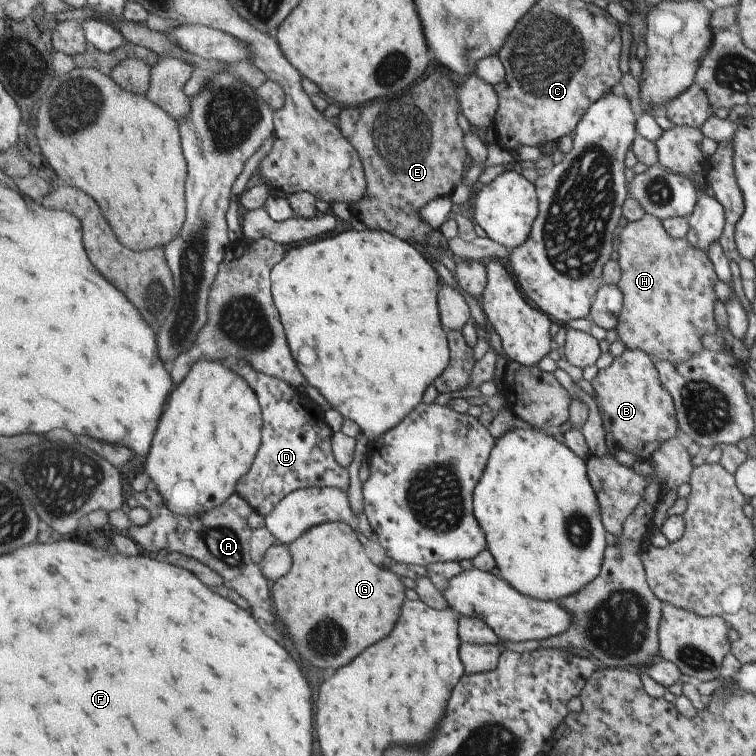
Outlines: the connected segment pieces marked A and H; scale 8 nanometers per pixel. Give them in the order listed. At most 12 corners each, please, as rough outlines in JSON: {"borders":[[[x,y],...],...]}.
{"borders":[[[159,488],[132,491],[149,512],[126,534],[143,550],[210,566],[277,624],[252,557],[253,507],[239,493],[211,512],[177,514]],[[645,213],[619,235],[626,350],[715,334],[711,257]]]}

